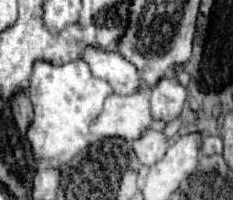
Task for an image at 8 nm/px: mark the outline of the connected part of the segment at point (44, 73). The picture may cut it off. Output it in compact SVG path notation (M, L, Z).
M40 60L34 62L28 94L34 106L32 126L28 126L28 142L34 160L50 160L62 166L88 146L90 124L100 116L104 100L108 94L114 94L114 90L108 82L96 78L84 60L74 60L64 66L52 66L50 62Z

